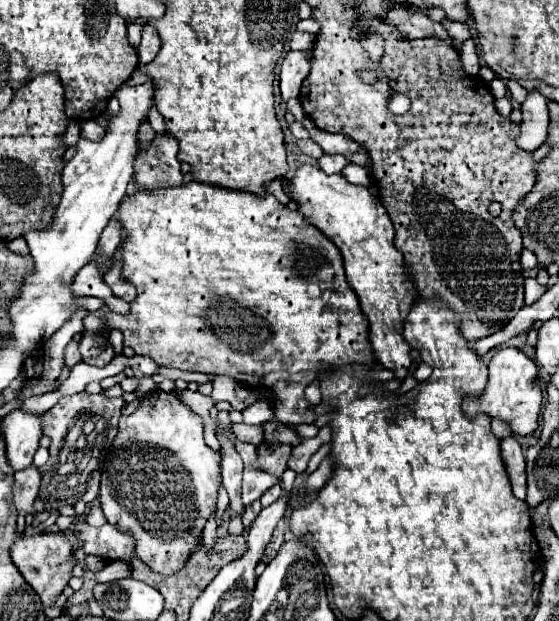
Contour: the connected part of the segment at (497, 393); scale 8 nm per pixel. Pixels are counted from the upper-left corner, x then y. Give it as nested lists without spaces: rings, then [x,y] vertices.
[[[505,348],[497,352],[489,364],[489,382],[481,398],[465,398],[463,410],[467,418],[475,418],[477,414],[485,414],[489,418],[501,418],[509,422],[509,428],[515,436],[529,436],[537,430],[539,410],[541,410],[543,394],[537,382],[537,366],[517,348]]]

